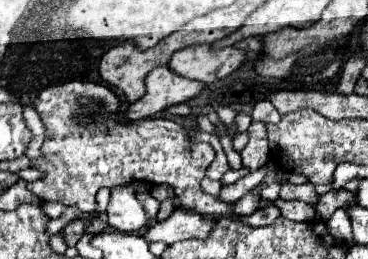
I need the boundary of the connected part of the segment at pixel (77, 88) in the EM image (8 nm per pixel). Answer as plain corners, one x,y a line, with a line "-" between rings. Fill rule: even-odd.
68,81
54,87
46,87
36,101
36,111
46,125
46,141
42,145
44,157
32,161
32,167
44,169
46,177
28,183
28,189
42,201
58,201
78,207
82,213
94,213
98,209
96,193
102,187
116,187
128,183
172,185
180,205
198,213
220,215
224,219
240,221
252,227
274,223
280,217
276,205
266,205
252,215
234,215
232,205
200,191
206,167
214,161
214,149
208,143
196,143
188,137
188,131
172,119
140,119
130,121
120,111
122,101
118,95
98,83
-
104,103
114,103
114,109
104,111

